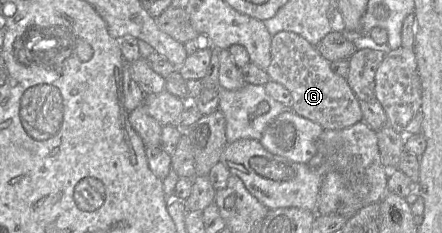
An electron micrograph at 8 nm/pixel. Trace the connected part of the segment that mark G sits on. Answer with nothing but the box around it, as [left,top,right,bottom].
[267,31,363,130]

